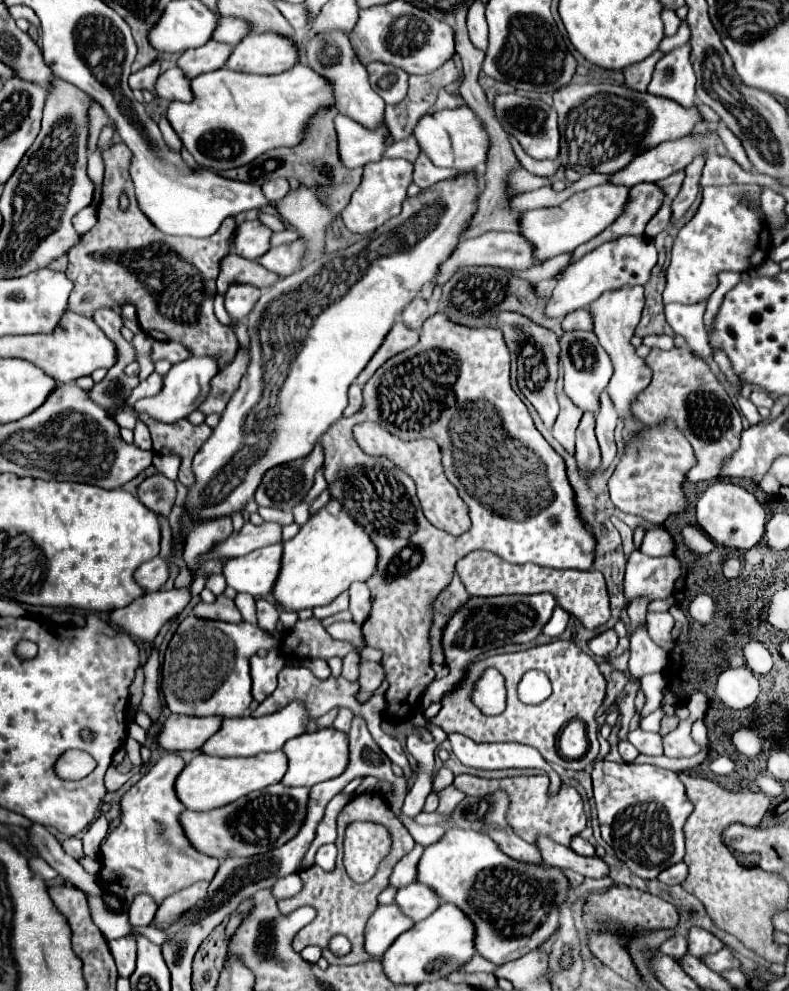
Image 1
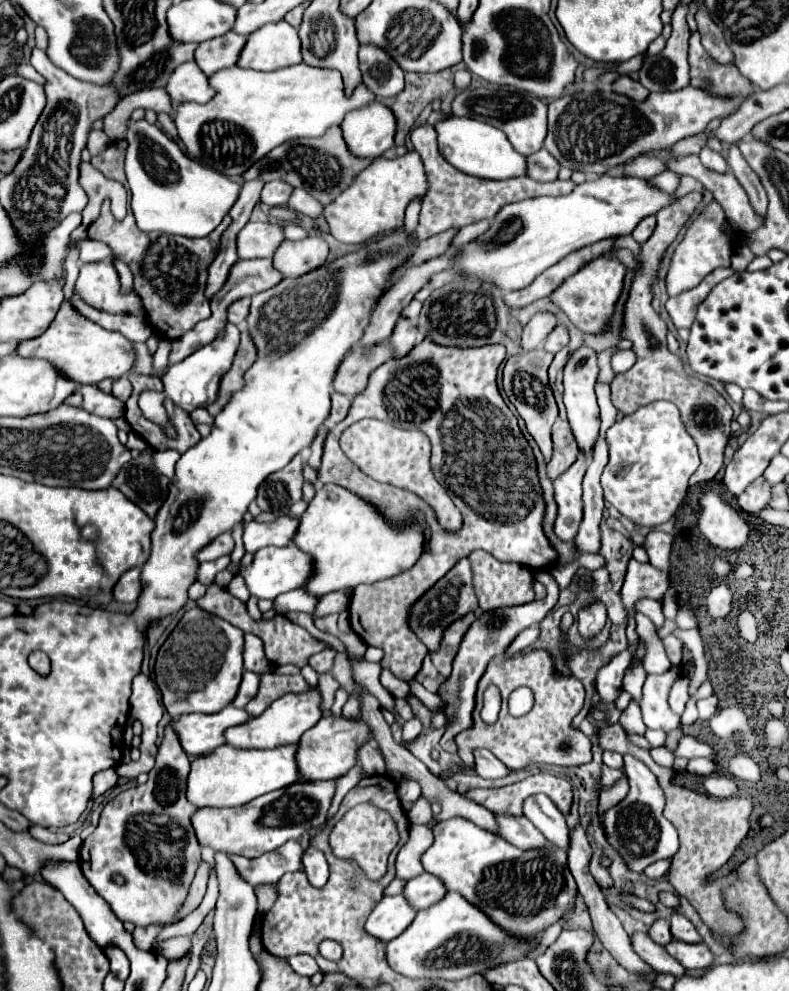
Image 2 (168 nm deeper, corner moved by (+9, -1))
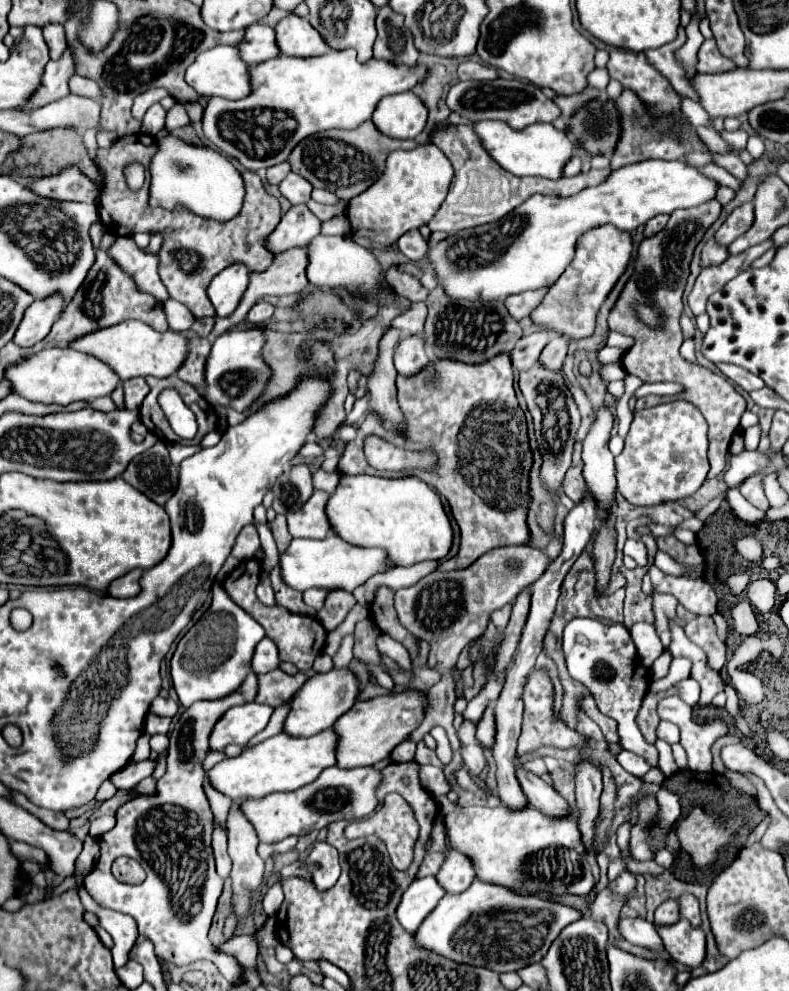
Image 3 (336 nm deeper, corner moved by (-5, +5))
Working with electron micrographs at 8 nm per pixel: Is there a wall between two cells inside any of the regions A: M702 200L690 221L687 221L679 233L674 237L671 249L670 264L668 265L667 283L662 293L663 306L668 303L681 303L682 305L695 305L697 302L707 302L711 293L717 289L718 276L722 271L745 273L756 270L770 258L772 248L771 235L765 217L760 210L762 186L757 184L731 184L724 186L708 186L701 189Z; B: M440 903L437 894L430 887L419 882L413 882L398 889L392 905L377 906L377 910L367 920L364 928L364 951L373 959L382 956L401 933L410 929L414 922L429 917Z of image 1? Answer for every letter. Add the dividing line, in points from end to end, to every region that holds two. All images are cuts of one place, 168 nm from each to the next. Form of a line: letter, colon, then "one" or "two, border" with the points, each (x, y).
A: one
B: two, border (394, 901), (403, 912), (413, 922)

